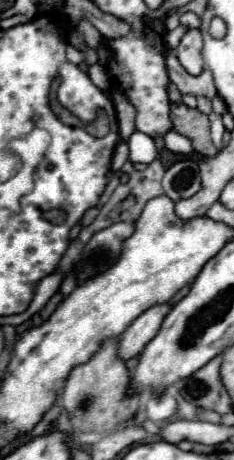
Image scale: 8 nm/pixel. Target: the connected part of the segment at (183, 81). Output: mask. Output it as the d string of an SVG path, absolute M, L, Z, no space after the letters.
M164 52L166 56L166 72L170 76L170 80L176 84L176 88L182 92L182 94L204 94L208 98L214 98L216 96L216 86L214 86L214 78L212 78L212 72L208 68L204 68L204 72L200 76L190 76L178 62L176 54L174 52Z

